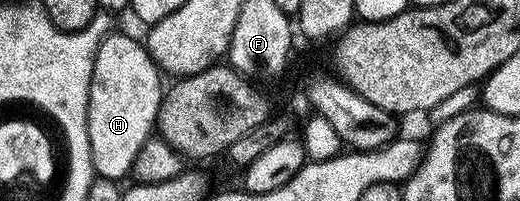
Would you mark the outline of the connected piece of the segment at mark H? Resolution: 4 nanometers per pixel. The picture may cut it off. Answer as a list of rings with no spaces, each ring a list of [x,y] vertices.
[[[117,33],[103,41],[94,60],[94,82],[90,88],[90,146],[97,176],[122,183],[125,177],[129,178],[133,174],[136,155],[140,155],[144,143],[155,136],[158,113],[164,98],[164,77],[145,44],[138,42],[137,45],[132,38]]]

